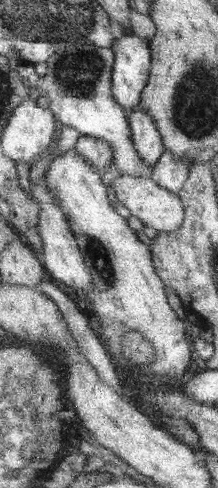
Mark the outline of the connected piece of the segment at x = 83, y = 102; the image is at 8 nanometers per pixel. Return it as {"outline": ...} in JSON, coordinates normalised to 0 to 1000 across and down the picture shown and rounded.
{"outline":[[[413,88],[266,105],[216,127],[220,145],[174,174],[179,193],[225,205],[225,221],[294,258],[321,258],[372,277],[472,283],[528,307],[518,338],[560,359],[702,365],[702,344],[679,342],[610,293],[610,264],[592,232],[518,195],[518,135],[528,107]]]}

